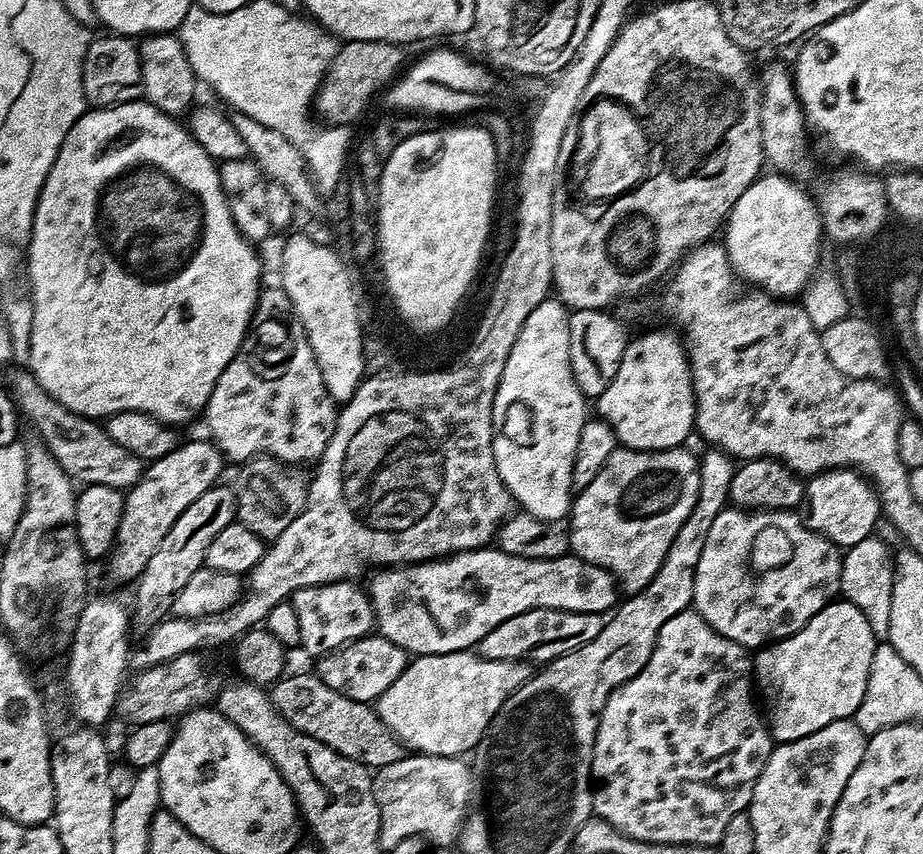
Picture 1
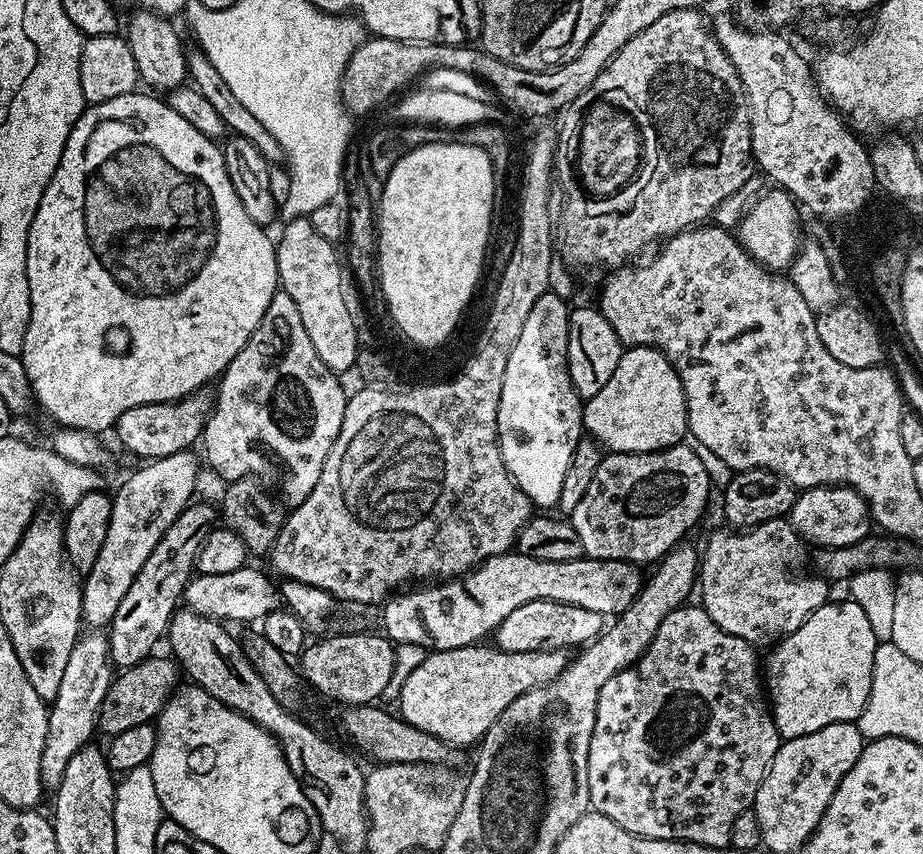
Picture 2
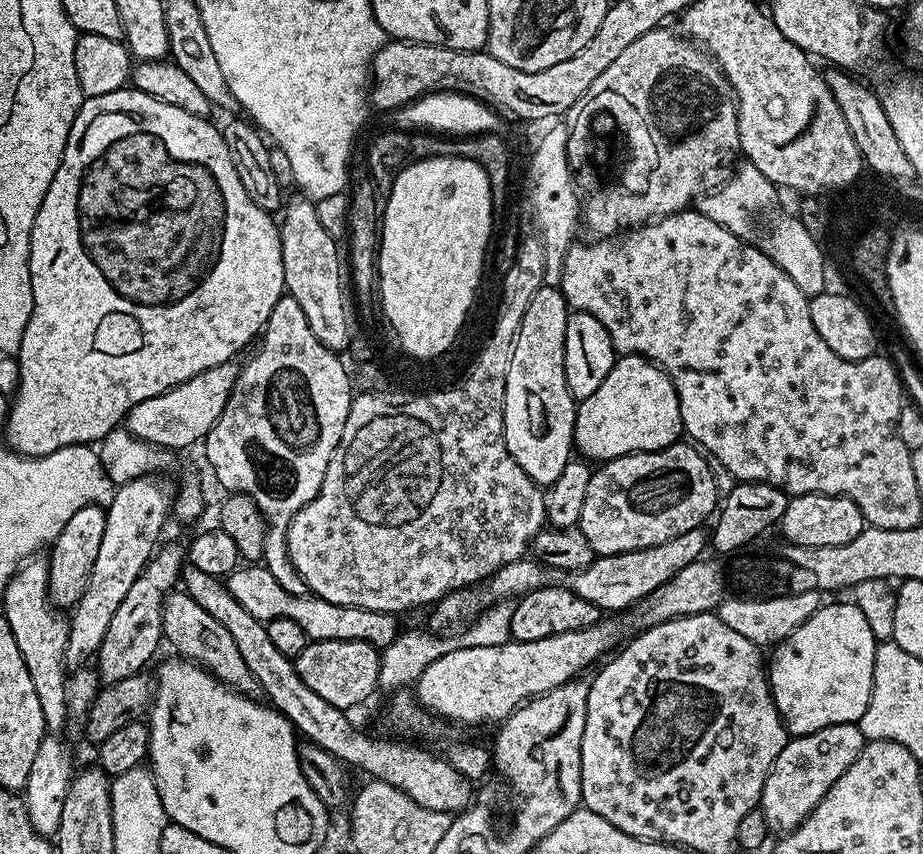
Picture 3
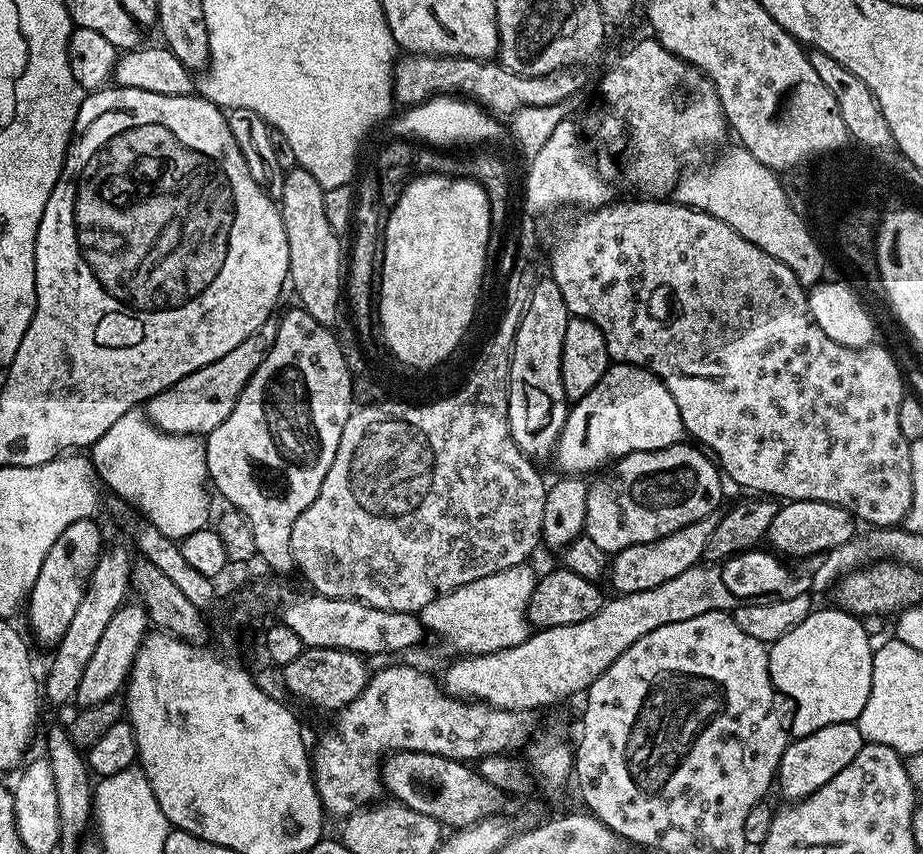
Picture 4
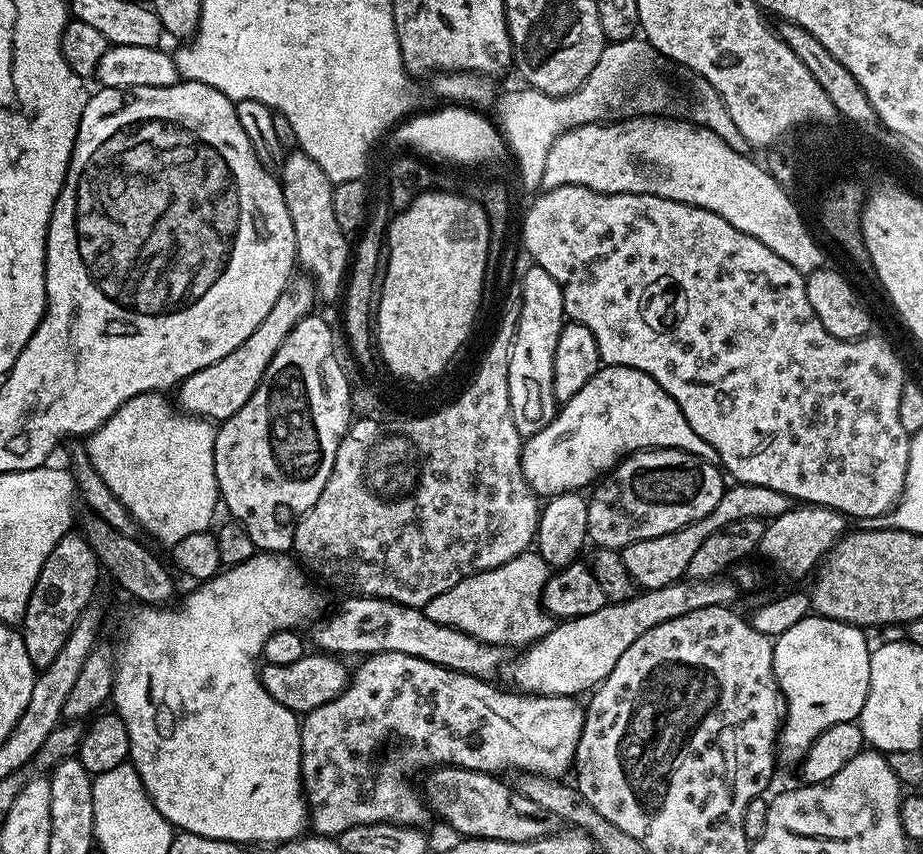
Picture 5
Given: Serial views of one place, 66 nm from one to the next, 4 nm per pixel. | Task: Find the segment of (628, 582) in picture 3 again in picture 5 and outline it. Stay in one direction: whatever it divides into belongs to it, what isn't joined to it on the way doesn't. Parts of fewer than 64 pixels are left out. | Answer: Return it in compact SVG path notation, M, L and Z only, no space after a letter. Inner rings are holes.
M736 482L725 487L722 498L718 498L718 506L714 506L714 510L706 514L706 518L698 518L698 522L690 522L690 526L674 530L674 534L662 534L662 538L646 538L642 542L634 542L620 552L620 557L633 585L644 590L666 587L668 584L685 579L690 562L694 559L694 553L702 547L702 542L706 542L706 538L710 538L710 534L718 534L718 530L746 518L767 522L775 516L786 514L793 506L792 497L778 490L770 490L770 486Z

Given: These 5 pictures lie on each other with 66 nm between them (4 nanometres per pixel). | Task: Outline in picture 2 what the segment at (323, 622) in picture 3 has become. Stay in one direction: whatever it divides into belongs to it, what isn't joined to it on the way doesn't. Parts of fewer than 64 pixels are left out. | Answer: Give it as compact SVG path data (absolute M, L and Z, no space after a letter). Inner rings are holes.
M245 566L238 570L230 570L230 574L193 575L184 588L182 604L187 611L204 616L208 620L229 622L228 620L263 621L266 614L281 607L280 589L267 571L259 572L253 566Z

